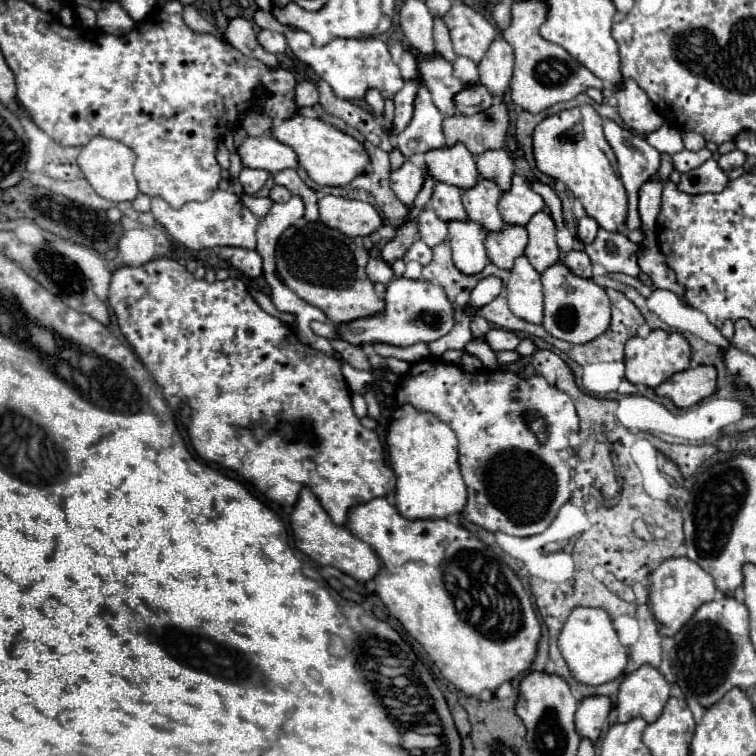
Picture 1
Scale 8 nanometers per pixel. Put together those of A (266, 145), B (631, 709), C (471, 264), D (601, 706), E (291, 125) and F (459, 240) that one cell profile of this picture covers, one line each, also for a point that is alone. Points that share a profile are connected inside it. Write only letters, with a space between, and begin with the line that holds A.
A
B
C F
D
E

